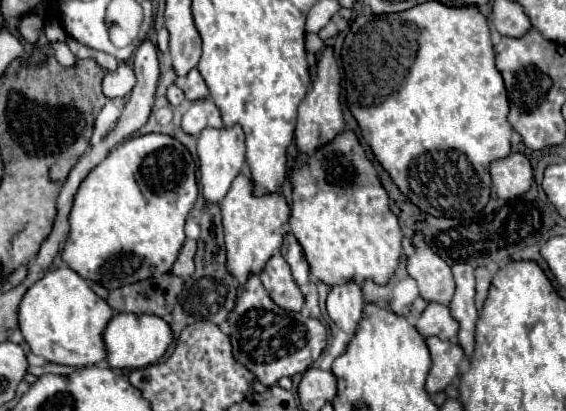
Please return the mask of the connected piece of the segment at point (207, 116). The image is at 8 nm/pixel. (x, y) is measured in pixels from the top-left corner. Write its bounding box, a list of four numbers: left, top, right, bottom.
[182,100,222,138]

